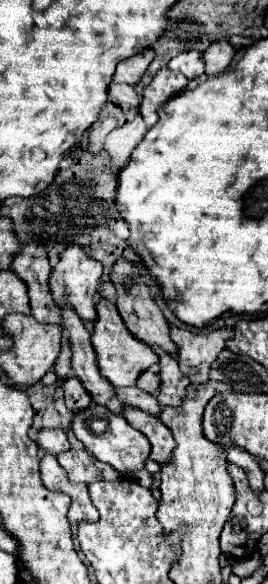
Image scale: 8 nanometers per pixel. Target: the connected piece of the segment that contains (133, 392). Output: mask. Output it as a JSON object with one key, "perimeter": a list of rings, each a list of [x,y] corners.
{"perimeter":[[[132,386],[132,388],[116,388],[116,396],[120,396],[120,400],[124,400],[124,404],[142,408],[142,410],[154,414],[154,416],[158,416],[158,412],[160,412],[158,400],[152,394],[140,390],[136,386]]]}

